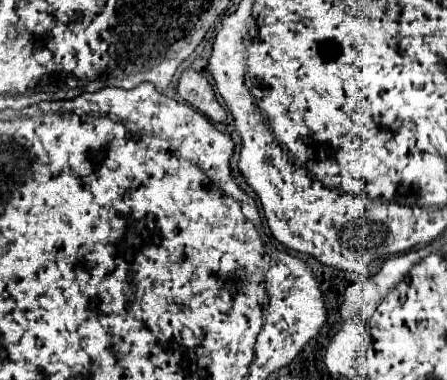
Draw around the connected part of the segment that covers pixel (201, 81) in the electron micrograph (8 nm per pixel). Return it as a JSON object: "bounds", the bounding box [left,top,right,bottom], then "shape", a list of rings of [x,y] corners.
{"bounds":[177,69,227,123],"shape":[[[193,69],[183,71],[179,77],[177,91],[189,105],[199,109],[211,121],[215,121],[215,123],[225,121],[227,111],[217,101],[213,85],[207,81],[207,77],[201,71],[193,71]]]}

